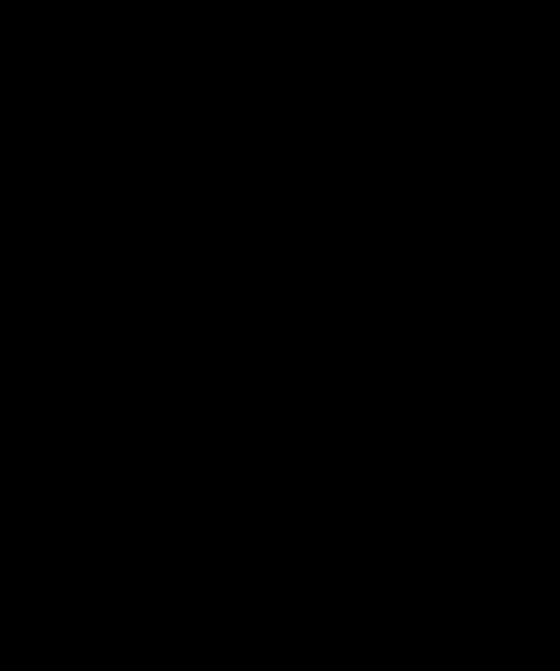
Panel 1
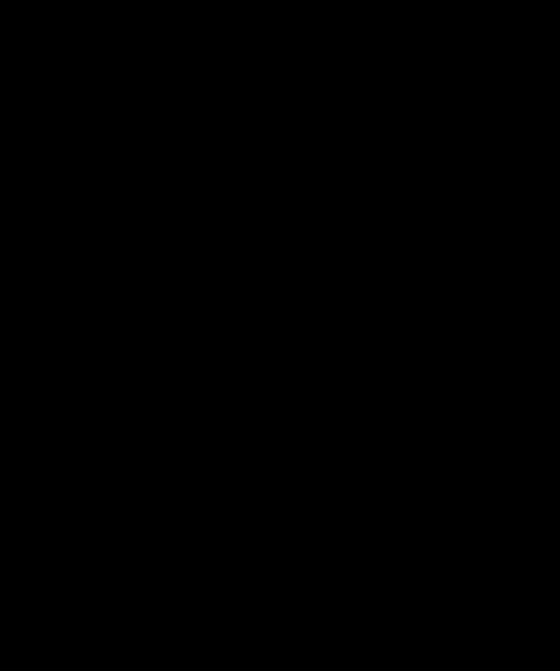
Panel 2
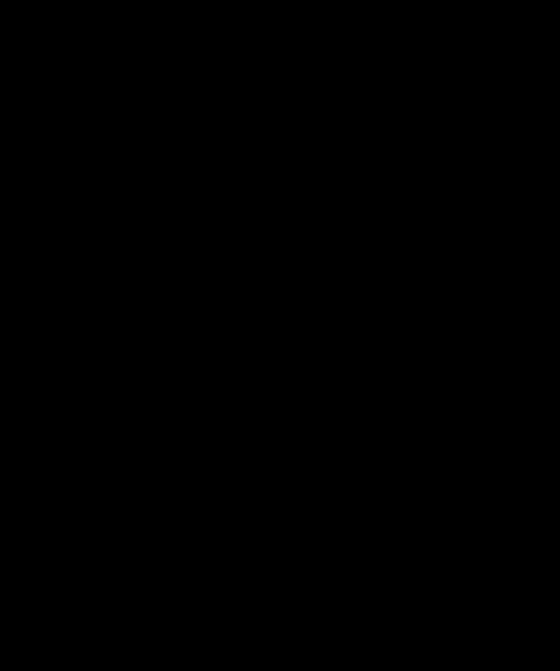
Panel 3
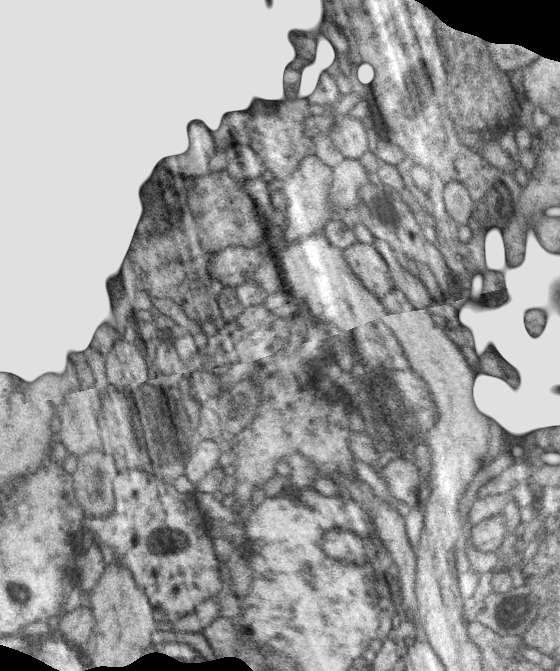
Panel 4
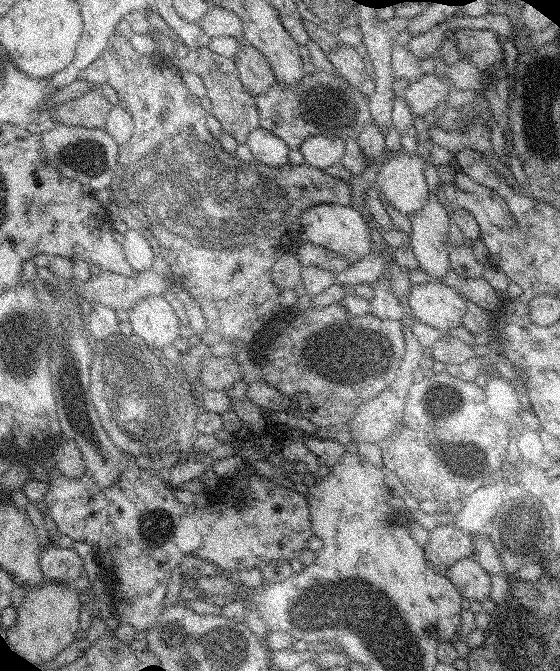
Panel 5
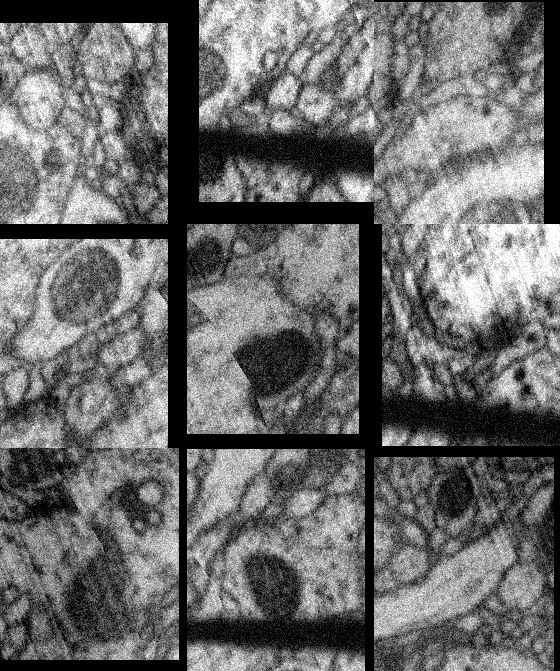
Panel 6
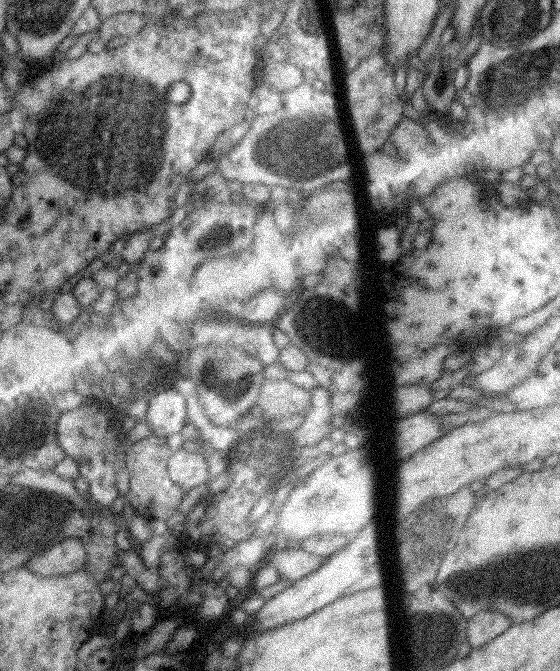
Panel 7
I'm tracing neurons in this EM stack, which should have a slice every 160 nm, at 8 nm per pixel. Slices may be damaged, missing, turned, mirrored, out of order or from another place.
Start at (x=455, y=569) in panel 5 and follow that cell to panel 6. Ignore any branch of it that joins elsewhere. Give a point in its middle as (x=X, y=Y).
(x=409, y=566)

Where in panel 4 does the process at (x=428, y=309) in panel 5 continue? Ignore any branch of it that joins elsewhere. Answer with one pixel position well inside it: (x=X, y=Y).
(x=372, y=271)

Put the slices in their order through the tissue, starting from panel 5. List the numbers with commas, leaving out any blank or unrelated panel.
5, 4, 6, 7

